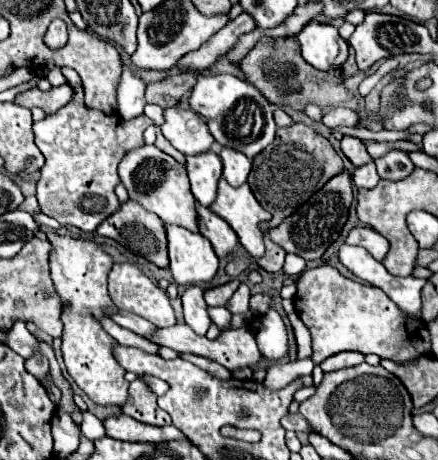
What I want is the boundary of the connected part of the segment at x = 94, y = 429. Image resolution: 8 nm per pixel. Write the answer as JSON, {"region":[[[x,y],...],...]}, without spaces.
{"region":[[[86,410],[86,412],[82,412],[82,418],[84,418],[84,422],[82,422],[80,430],[82,430],[82,434],[84,434],[86,438],[96,440],[96,438],[106,436],[106,430],[104,430],[102,422],[100,422],[98,418],[94,418],[94,416],[92,416],[88,410]]]}

